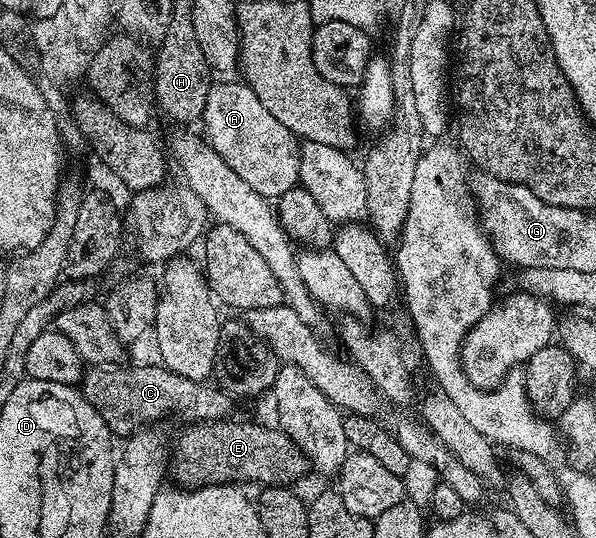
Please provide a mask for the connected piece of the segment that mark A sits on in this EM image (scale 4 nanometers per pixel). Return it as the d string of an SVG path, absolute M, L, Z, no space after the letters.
M216 82L207 93L202 134L237 176L265 200L277 201L299 183L300 140L265 105L246 82Z

